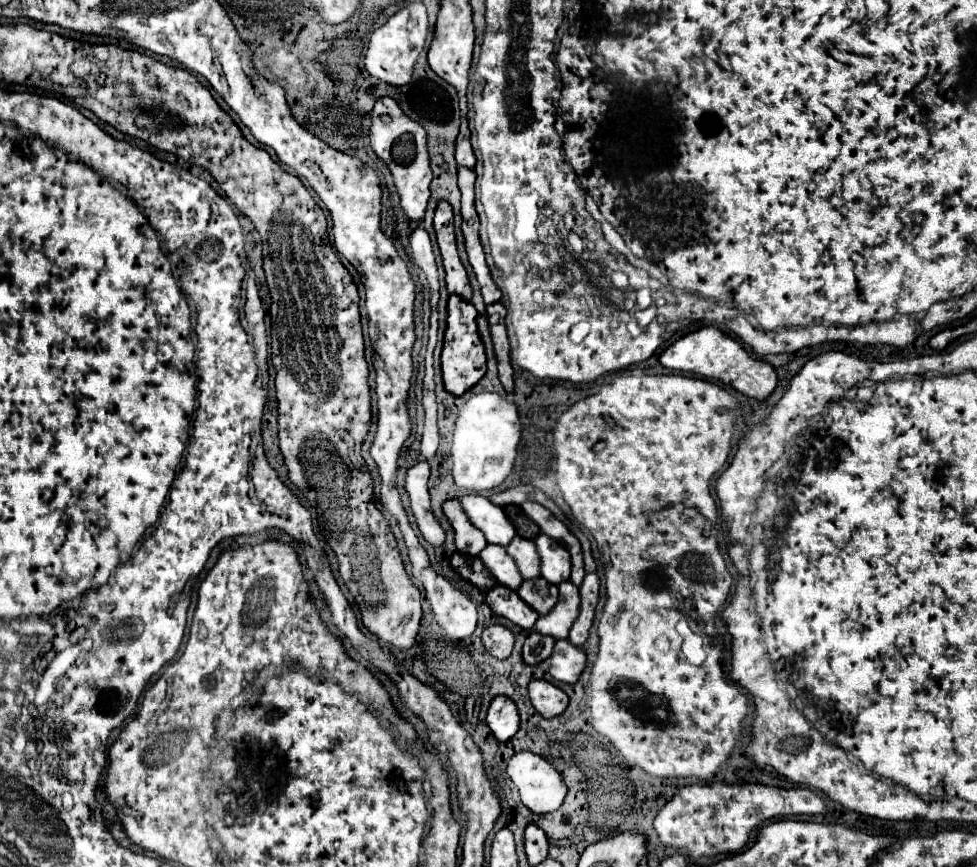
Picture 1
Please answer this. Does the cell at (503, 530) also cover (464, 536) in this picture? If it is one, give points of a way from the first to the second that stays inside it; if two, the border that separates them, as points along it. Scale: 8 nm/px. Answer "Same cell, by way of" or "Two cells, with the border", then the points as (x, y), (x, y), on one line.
Two cells, with the border (459, 499), (462, 509), (467, 513), (469, 520), (472, 522), (472, 525), (481, 530), (481, 532), (485, 535), (485, 538), (487, 539), (488, 543)

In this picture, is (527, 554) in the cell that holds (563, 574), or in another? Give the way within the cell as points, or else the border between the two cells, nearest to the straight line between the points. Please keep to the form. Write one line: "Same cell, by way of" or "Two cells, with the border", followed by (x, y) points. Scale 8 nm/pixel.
Two cells, with the border (534, 541), (534, 543), (537, 545), (538, 557), (541, 557), (540, 577)

